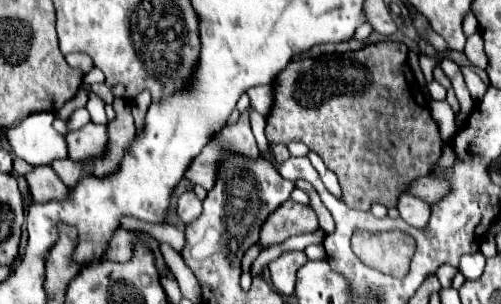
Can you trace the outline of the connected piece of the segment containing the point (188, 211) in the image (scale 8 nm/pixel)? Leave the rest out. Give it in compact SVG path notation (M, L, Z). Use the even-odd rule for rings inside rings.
M187 190L185 194L179 196L177 214L179 214L179 218L181 218L185 224L193 222L193 220L201 214L201 200L195 196L193 190Z

